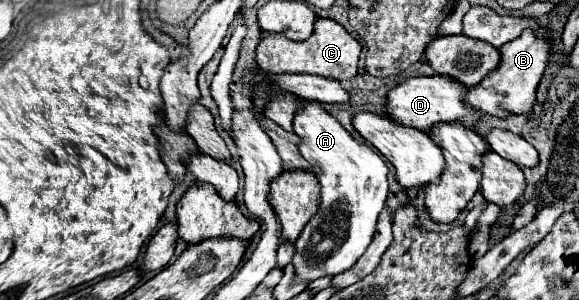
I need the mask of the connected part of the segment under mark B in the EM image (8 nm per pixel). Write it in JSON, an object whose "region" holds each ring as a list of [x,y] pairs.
{"region":[[[539,22],[537,30],[525,28],[519,38],[501,46],[499,70],[491,72],[479,86],[471,88],[469,96],[465,98],[467,106],[477,108],[483,114],[493,114],[499,118],[505,118],[509,114],[529,114],[535,104],[537,84],[549,64],[551,46],[553,46],[553,38],[551,38],[551,28],[547,26],[547,22],[545,24]]]}

